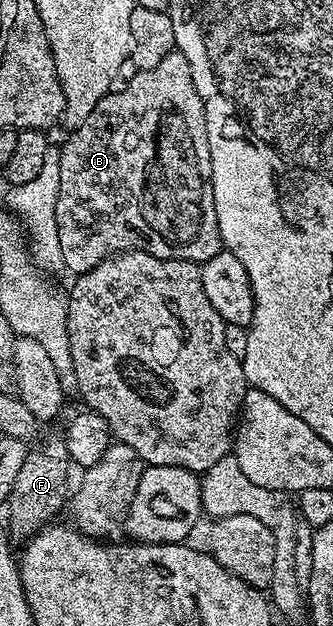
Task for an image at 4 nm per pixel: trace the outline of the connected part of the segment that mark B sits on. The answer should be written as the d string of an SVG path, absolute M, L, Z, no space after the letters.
M172 50L160 65L152 65L152 69L138 70L128 89L120 93L110 93L98 102L96 109L84 117L84 121L69 132L66 143L61 144L60 153L60 193L56 197L56 225L58 226L58 244L62 254L61 266L74 271L75 276L96 269L100 261L118 255L121 251L147 251L161 259L187 259L199 265L208 262L216 253L224 248L220 235L220 225L216 217L216 201L214 187L210 183L212 177L212 161L210 146L206 132L206 110L202 104L200 93L196 93L196 85L192 81L192 65L188 65L188 57L180 50Z

